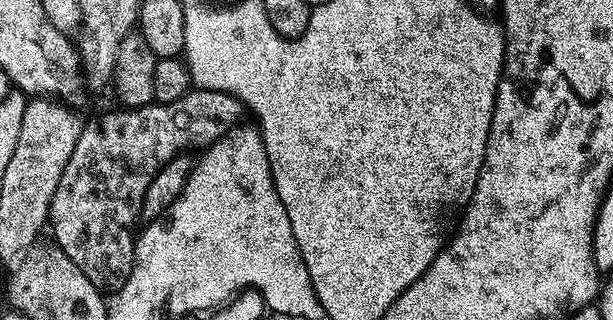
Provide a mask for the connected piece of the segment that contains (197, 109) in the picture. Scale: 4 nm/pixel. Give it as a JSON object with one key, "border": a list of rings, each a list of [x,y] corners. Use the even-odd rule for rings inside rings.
{"border":[[[192,88],[188,90],[185,96],[181,96],[181,100],[173,100],[173,104],[161,104],[155,102],[150,106],[140,106],[138,108],[118,108],[119,110],[111,110],[108,114],[99,114],[90,123],[84,125],[82,132],[77,140],[77,148],[73,148],[73,156],[69,156],[69,164],[65,164],[65,172],[61,176],[61,184],[57,184],[57,192],[51,201],[51,213],[49,215],[49,234],[53,237],[54,245],[65,252],[65,256],[69,256],[69,260],[73,260],[73,264],[77,264],[77,268],[81,268],[81,272],[85,272],[85,276],[89,280],[89,284],[96,286],[101,292],[114,292],[120,290],[125,284],[125,280],[129,280],[129,272],[135,263],[135,240],[136,235],[131,234],[130,226],[137,222],[139,218],[139,209],[143,207],[143,197],[145,196],[145,188],[149,188],[149,183],[153,180],[153,176],[157,176],[157,172],[165,164],[169,164],[169,160],[173,160],[178,154],[184,153],[188,148],[186,146],[206,147],[208,144],[216,142],[226,130],[231,129],[240,121],[239,116],[245,112],[245,107],[239,99],[226,94],[225,92],[217,92],[216,90],[200,90]]]}

